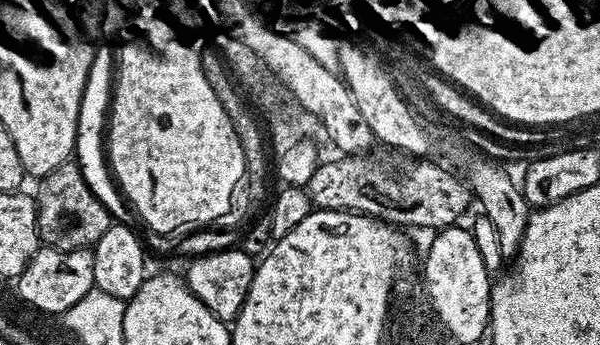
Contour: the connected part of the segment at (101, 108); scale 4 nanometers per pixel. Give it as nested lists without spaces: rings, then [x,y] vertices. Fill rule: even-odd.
[[[103,50],[96,51],[95,60],[89,70],[87,85],[84,87],[83,101],[80,103],[79,127],[76,134],[74,155],[80,170],[85,174],[85,182],[97,194],[97,198],[107,207],[112,217],[119,218],[124,201],[117,191],[116,181],[109,171],[105,159],[105,121],[109,116],[109,105],[113,95],[113,56]],[[120,200],[120,201],[119,201]],[[123,203],[123,204],[122,204]]]

